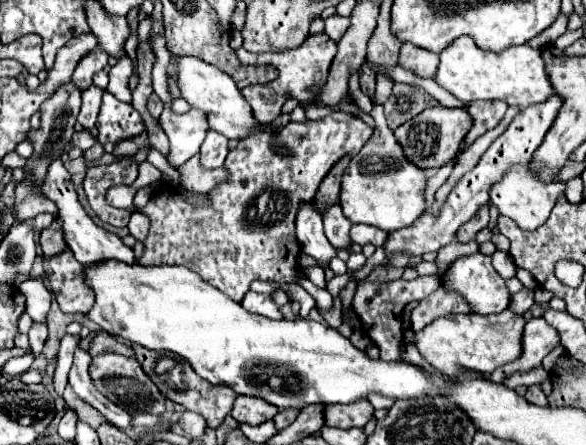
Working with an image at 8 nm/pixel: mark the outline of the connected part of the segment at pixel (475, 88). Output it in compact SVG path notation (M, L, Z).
M460 36L440 52L440 66L434 78L444 90L454 94L464 104L472 100L504 100L508 106L526 108L528 104L544 102L554 90L546 78L544 62L538 50L528 44L510 46L500 52L482 50L472 38Z

